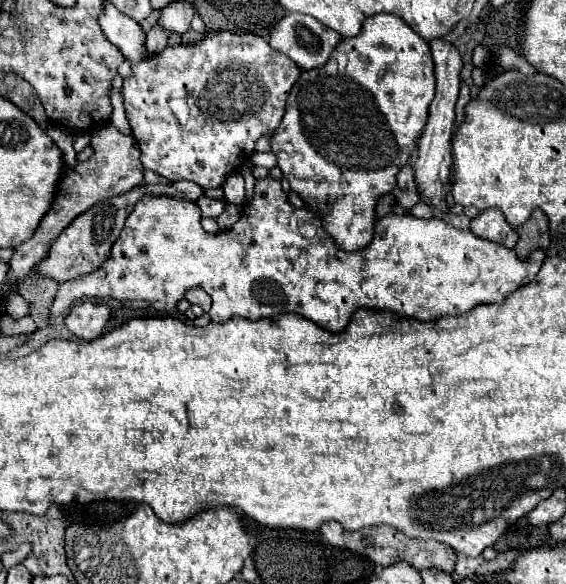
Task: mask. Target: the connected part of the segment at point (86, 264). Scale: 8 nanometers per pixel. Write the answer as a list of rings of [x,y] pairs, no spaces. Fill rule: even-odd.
[[[170,182],[170,184],[154,184],[154,186],[138,186],[132,188],[130,192],[112,196],[110,200],[102,200],[98,202],[94,208],[90,208],[90,212],[84,212],[82,216],[78,216],[78,220],[74,220],[66,232],[62,232],[62,236],[58,236],[58,240],[52,244],[46,260],[38,262],[36,270],[40,276],[46,278],[54,278],[58,282],[94,272],[96,268],[102,266],[102,262],[108,258],[110,248],[114,244],[114,240],[118,238],[120,230],[124,228],[124,222],[128,218],[128,214],[132,212],[134,204],[144,198],[144,196],[174,196],[174,198],[184,198],[184,200],[198,200],[202,196],[202,188],[194,182]]]

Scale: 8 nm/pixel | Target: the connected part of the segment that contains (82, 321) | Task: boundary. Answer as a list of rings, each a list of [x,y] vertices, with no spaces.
[[[100,302],[76,304],[64,318],[66,328],[80,340],[94,340],[104,332],[110,318],[110,308]]]

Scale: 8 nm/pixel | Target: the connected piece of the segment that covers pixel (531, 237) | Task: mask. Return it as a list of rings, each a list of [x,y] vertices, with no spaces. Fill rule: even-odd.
[[[534,210],[532,216],[516,228],[520,234],[520,240],[514,248],[520,260],[526,260],[534,250],[544,250],[548,252],[550,248],[550,228],[548,228],[548,218],[542,210]]]

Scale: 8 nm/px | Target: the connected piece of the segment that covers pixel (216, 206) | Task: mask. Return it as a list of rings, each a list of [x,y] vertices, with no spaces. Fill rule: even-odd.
[[[202,196],[202,198],[198,200],[198,206],[200,206],[200,210],[202,210],[202,216],[216,218],[216,216],[220,216],[220,214],[224,212],[226,202],[224,202],[224,200],[216,200],[216,198],[206,198],[206,196]]]

